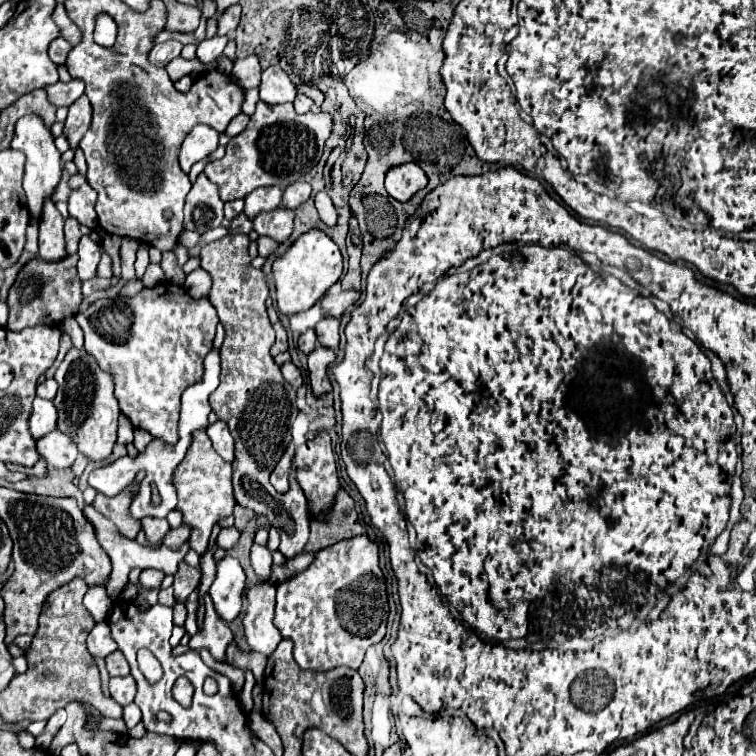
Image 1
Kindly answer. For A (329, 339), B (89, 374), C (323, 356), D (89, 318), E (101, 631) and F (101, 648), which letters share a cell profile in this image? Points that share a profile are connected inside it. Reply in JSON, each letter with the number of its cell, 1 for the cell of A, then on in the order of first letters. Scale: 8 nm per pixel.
{"A":1,"B":2,"C":3,"D":4,"E":5,"F":5}

